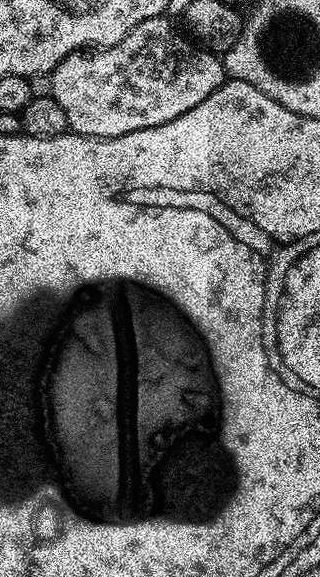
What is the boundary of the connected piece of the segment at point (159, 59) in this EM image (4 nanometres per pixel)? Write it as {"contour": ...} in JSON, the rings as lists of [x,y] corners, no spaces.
{"contour":[[[162,16],[143,20],[143,24],[135,24],[135,28],[119,40],[119,44],[97,48],[92,52],[68,54],[54,68],[49,75],[51,96],[67,114],[67,124],[72,133],[88,138],[114,138],[127,136],[127,132],[139,132],[143,128],[155,128],[175,120],[175,116],[183,116],[183,112],[191,112],[195,104],[203,104],[211,92],[226,82],[224,61],[213,51],[194,44],[184,33],[181,35],[167,19]]]}

